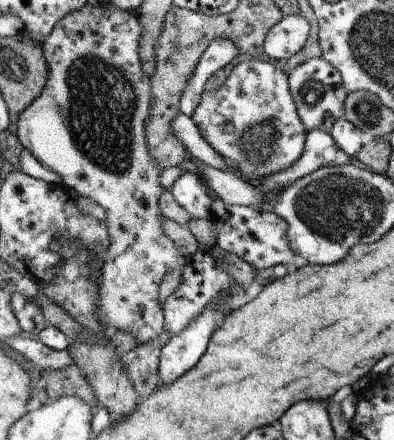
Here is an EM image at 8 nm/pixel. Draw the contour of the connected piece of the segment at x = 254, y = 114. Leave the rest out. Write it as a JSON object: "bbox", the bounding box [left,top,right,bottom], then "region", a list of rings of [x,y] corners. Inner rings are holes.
{"bbox":[191,58,308,179],"region":[[[250,58],[250,61],[236,65],[220,89],[204,90],[204,95],[191,118],[206,143],[222,155],[228,169],[238,169],[238,175],[248,179],[267,179],[278,171],[290,170],[305,153],[308,129],[301,119],[292,89],[289,87],[289,74],[270,61]]]}

